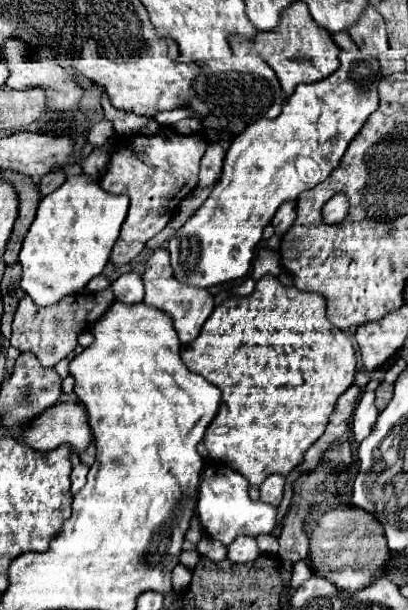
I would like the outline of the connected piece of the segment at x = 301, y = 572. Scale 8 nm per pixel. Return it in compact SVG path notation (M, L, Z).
M301 560L301 562L297 562L295 566L293 566L293 578L291 578L291 592L293 590L297 590L301 584L303 584L303 580L307 580L309 576L313 576L313 572L311 572L311 566L309 566L309 562L307 560Z

